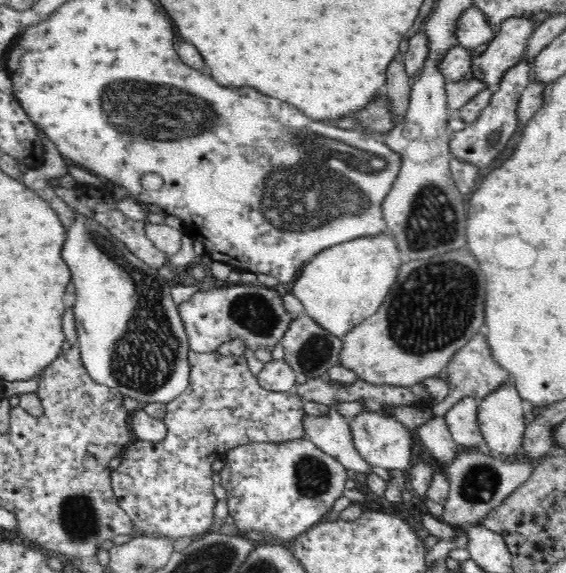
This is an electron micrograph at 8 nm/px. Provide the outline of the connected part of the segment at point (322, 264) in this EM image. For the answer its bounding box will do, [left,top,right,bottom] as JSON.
[292,229,402,339]

